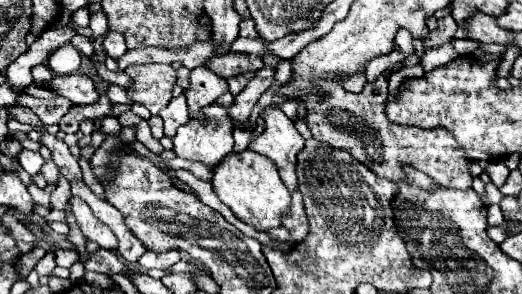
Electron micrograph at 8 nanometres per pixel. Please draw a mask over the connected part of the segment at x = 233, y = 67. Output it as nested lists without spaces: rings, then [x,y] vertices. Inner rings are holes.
[[[230,52],[226,56],[216,56],[210,60],[210,70],[222,78],[230,78],[244,72],[256,72],[260,68],[264,68],[264,62],[260,56],[254,56],[254,54]]]

